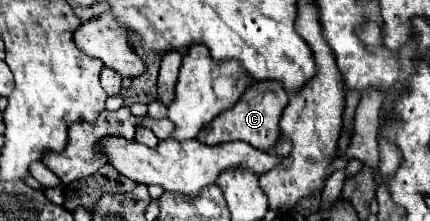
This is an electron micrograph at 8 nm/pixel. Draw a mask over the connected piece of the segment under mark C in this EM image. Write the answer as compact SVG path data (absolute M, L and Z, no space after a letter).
M271 80L253 82L251 86L247 86L247 90L243 92L241 100L233 108L229 108L223 114L219 114L207 128L203 128L199 132L197 140L201 144L209 144L209 146L241 140L241 142L251 144L257 150L267 152L279 140L279 118L281 118L285 106L287 106L287 102L289 102L289 96L283 90L281 82L275 82L275 80L273 82Z

